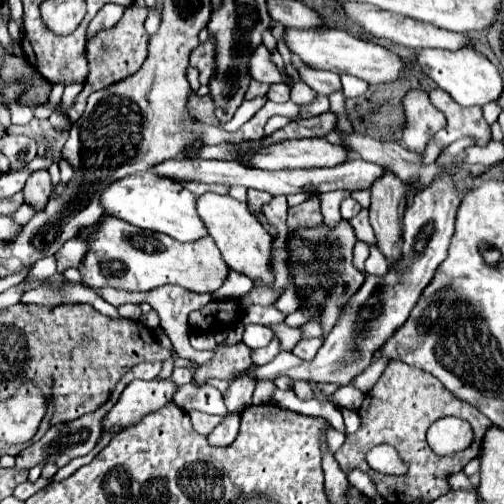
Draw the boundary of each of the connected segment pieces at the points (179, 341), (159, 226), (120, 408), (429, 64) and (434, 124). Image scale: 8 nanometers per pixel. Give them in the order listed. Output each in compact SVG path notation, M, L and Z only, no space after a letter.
M163 285L157 287L157 289L151 289L151 291L119 291L119 289L95 289L95 293L99 297L103 297L107 303L111 303L113 307L119 307L119 305L125 305L125 303L149 303L157 313L159 317L163 319L163 331L167 333L167 337L171 339L173 343L173 349L177 351L179 357L185 357L185 359L191 359L191 361L196 362L199 365L203 365L207 361L211 360L214 355L213 350L206 351L195 351L189 343L189 337L187 337L187 317L191 311L197 311L201 307L205 307L209 301L211 301L211 295L209 293L193 293L193 291L187 291L179 285Z
M151 169L145 171L143 175L131 175L109 185L109 189L105 189L101 195L101 205L111 215L135 227L165 233L181 243L191 243L195 239L203 239L209 235L205 223L199 219L199 213L195 211L195 203L197 203L195 193L187 191L183 185L171 179L157 177Z
M167 379L167 381L135 381L129 383L127 389L121 393L119 403L107 413L105 417L105 433L115 427L131 427L139 423L145 415L161 409L173 399L173 393L177 387Z
M465 47L461 51L443 51L443 49L423 49L417 55L421 69L443 89L447 91L459 105L463 107L483 107L491 101L497 101L503 93L503 79L497 67L475 49Z
M423 91L407 93L403 105L407 123L401 141L409 151L423 153L423 147L427 147L431 135L445 127L445 117L441 111L435 111L435 107L429 101L429 95Z

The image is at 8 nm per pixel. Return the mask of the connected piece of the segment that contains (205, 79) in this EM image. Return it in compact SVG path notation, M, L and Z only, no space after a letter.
M207 39L195 51L191 51L191 61L189 63L199 69L201 83L209 83L209 79L215 71L215 41Z

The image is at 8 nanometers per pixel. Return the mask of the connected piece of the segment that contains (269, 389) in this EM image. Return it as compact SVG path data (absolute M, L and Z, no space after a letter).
M259 381L255 391L253 391L253 403L259 405L259 403L265 403L271 399L271 393L275 391L275 383L273 381Z

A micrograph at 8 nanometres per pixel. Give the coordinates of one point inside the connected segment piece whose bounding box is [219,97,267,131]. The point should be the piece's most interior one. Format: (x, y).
(249, 108)

